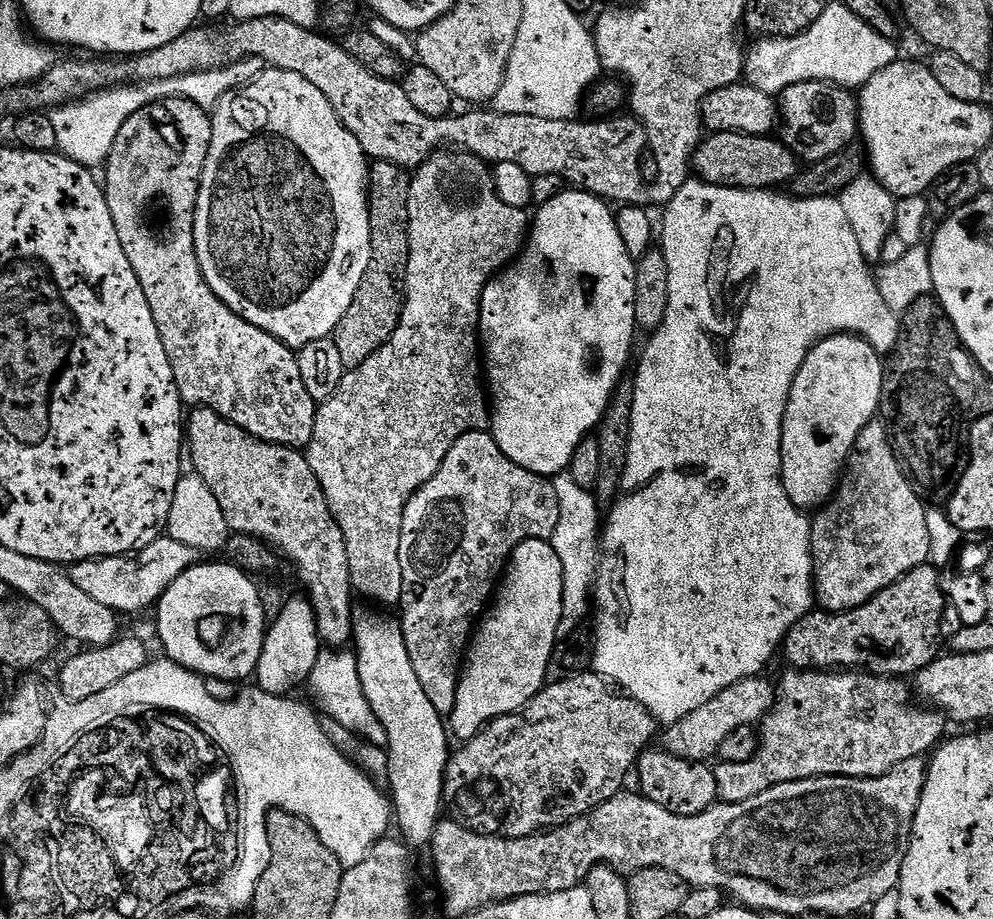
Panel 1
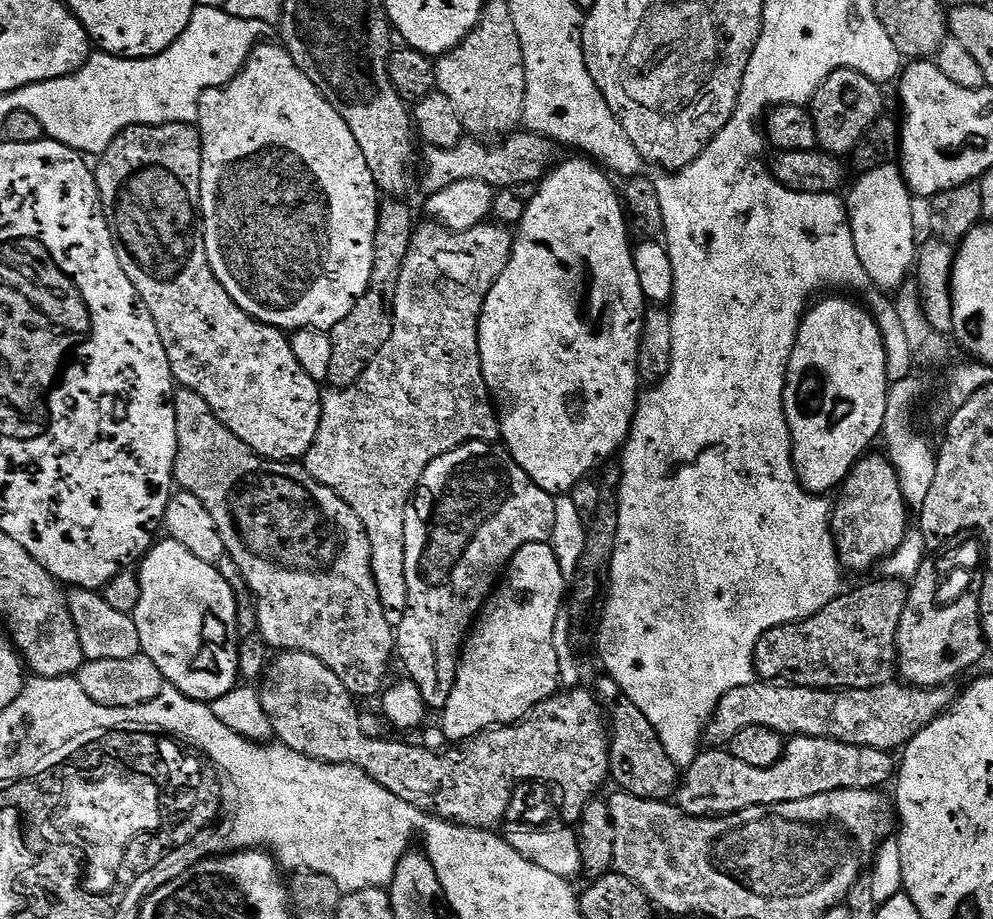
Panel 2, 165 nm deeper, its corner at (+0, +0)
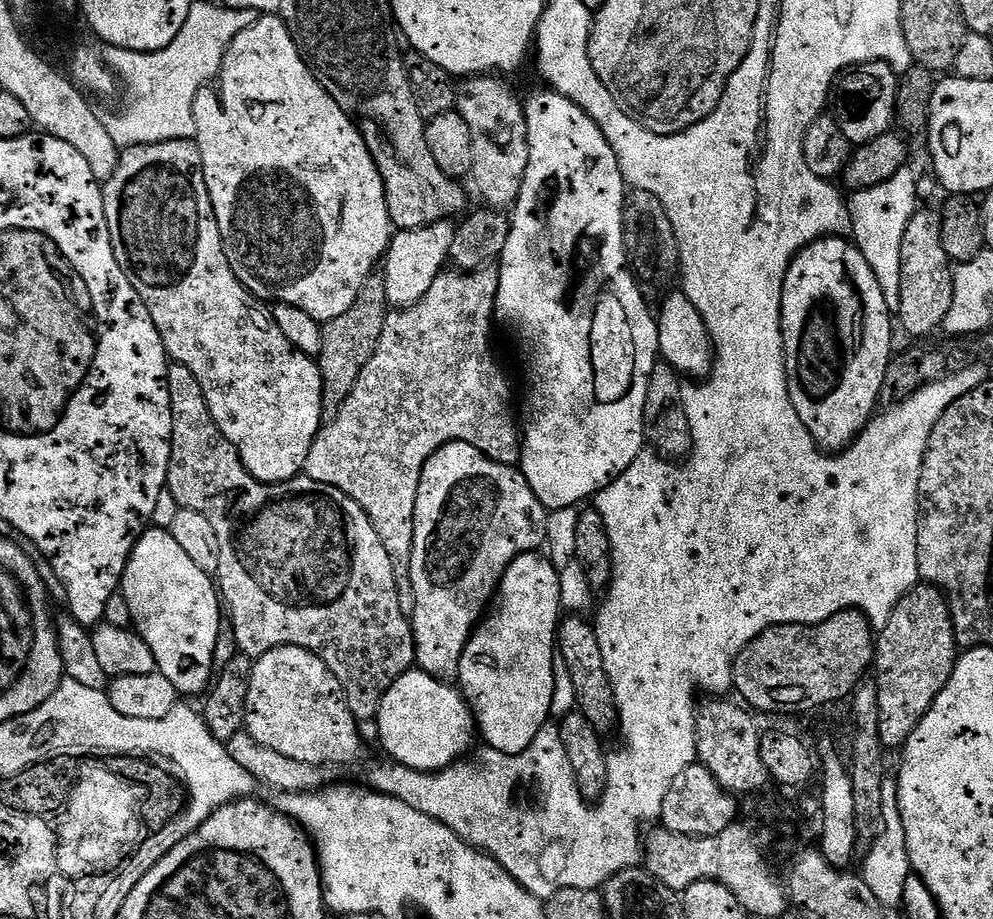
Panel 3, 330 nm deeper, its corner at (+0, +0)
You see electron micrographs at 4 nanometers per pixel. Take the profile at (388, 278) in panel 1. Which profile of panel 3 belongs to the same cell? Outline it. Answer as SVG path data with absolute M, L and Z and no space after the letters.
M375 272L369 275L363 284L354 306L350 306L346 314L329 320L323 325L322 350L318 357L324 383L321 421L331 422L334 418L338 418L338 410L342 410L346 398L350 398L350 390L354 390L354 382L358 382L358 374L362 374L366 362L370 362L382 338L389 311L384 275Z

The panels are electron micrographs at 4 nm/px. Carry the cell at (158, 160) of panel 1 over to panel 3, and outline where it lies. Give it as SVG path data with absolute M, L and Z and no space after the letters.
M195 139L176 140L176 141L160 141L157 144L140 144L134 145L133 148L125 148L120 153L120 161L114 170L114 174L108 180L103 181L104 189L104 209L106 210L106 222L110 230L110 242L114 250L114 258L118 258L118 266L122 266L122 270L126 274L126 278L130 282L130 286L134 286L134 290L138 290L138 294L146 302L146 310L150 310L150 318L154 318L154 326L160 332L160 337L164 343L164 349L168 352L169 361L186 366L186 370L190 370L190 374L194 374L194 378L198 378L198 386L202 386L202 394L206 406L210 410L210 414L214 418L214 422L218 426L218 430L222 430L222 434L226 439L238 450L240 460L246 466L246 470L254 478L258 478L263 484L281 484L287 480L292 480L296 476L301 475L304 471L304 463L310 454L310 446L316 441L316 435L320 433L322 421L322 390L324 383L322 382L322 374L320 373L320 365L313 357L302 354L302 350L298 350L294 346L290 346L290 342L286 338L286 334L282 334L282 330L278 330L278 322L274 322L271 311L267 307L261 306L262 302L256 296L250 294L250 290L246 290L246 286L242 286L242 282L238 282L238 278L234 274L234 270L230 270L230 262L226 258L226 250L222 246L222 234L218 230L218 222L214 218L214 210L210 202L210 194L206 190L206 178L202 170L202 158L200 157L200 148L196 145Z

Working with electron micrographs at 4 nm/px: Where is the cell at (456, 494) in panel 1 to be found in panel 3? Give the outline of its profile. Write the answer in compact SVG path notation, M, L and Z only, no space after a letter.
M457 440L450 442L446 446L442 446L428 459L422 470L418 498L414 506L414 554L410 554L410 582L414 586L414 598L416 599L414 610L410 613L414 646L416 647L415 667L445 682L455 681L459 677L462 654L466 650L469 638L472 637L485 615L486 609L491 605L492 597L496 595L496 587L500 585L500 579L504 577L504 571L510 566L510 562L514 562L516 556L535 552L545 547L549 513L549 509L544 508L542 502L538 502L534 490L530 490L530 486L519 467L494 462L488 459L486 454L482 454L482 450L478 450L466 442L458 442Z

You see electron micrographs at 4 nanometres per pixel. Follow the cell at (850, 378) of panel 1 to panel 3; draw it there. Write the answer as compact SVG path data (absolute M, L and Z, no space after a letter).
M824 236L804 247L792 259L792 265L782 286L782 338L784 339L784 369L788 375L788 393L794 410L798 410L798 418L802 418L802 426L810 430L814 442L829 454L839 453L848 447L864 427L872 420L880 404L882 382L886 378L886 370L894 355L892 348L892 324L894 328L894 312L886 306L886 297L882 295L882 286L878 286L878 278L874 278L874 270L870 270L870 262L862 258L862 250L856 248L851 239L843 236Z

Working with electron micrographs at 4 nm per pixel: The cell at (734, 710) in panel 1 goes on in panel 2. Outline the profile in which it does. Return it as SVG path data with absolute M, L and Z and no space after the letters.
M776 682L729 687L715 701L707 717L706 740L713 749L720 750L746 727L766 726L785 738L826 738L895 753L951 708L954 699L951 690L948 686L914 688L907 682L877 688L793 688Z

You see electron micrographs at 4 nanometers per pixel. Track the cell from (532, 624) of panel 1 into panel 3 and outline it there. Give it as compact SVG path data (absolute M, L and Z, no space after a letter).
M539 551L527 552L521 556L516 556L514 562L504 571L504 577L500 579L500 585L496 587L496 595L492 597L492 603L487 609L486 615L481 619L477 629L468 640L466 650L460 659L460 674L458 677L458 687L463 695L464 701L472 709L472 718L476 722L479 739L484 739L483 743L489 748L498 750L507 756L517 756L522 754L538 738L538 734L549 723L551 712L551 698L554 697L554 658L558 653L558 629L562 619L562 609L560 606L560 574L554 565L551 564L547 555Z

